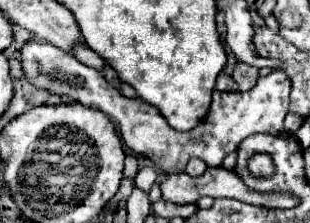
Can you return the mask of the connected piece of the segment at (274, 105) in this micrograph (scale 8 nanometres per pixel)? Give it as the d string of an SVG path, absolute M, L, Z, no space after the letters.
M29 41L21 51L21 63L25 71L25 79L39 87L49 89L57 95L65 95L73 101L79 101L89 107L97 107L105 115L113 117L121 129L121 137L125 145L141 157L147 157L159 171L163 173L183 173L185 165L191 157L199 157L207 163L207 167L221 167L227 153L237 151L243 139L253 133L269 133L281 135L283 133L283 119L289 113L289 89L291 81L283 69L277 69L265 77L259 77L257 85L249 91L233 91L213 93L213 103L209 117L201 121L191 131L175 131L171 125L161 117L161 113L141 101L141 99L127 99L115 87L111 87L105 77L83 63L79 63L73 55L63 49L57 49L49 43L35 43Z

